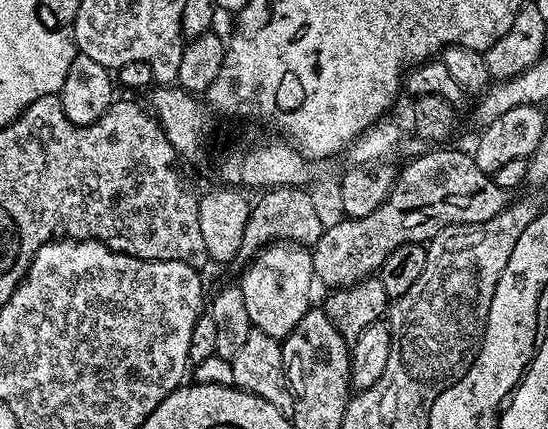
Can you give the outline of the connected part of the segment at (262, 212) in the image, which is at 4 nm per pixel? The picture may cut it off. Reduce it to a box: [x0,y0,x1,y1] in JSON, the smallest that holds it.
[238,185,325,262]

